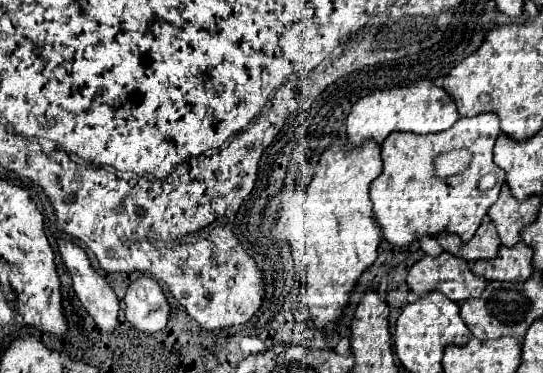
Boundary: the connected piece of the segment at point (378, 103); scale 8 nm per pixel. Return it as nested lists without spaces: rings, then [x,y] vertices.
[[[421,80],[413,86],[379,90],[377,94],[369,94],[369,98],[361,98],[357,106],[353,106],[347,116],[347,140],[353,146],[361,146],[367,140],[383,144],[383,140],[391,132],[415,132],[415,134],[437,134],[449,130],[459,120],[459,114],[453,106],[449,94],[443,88],[437,88],[431,80]]]

